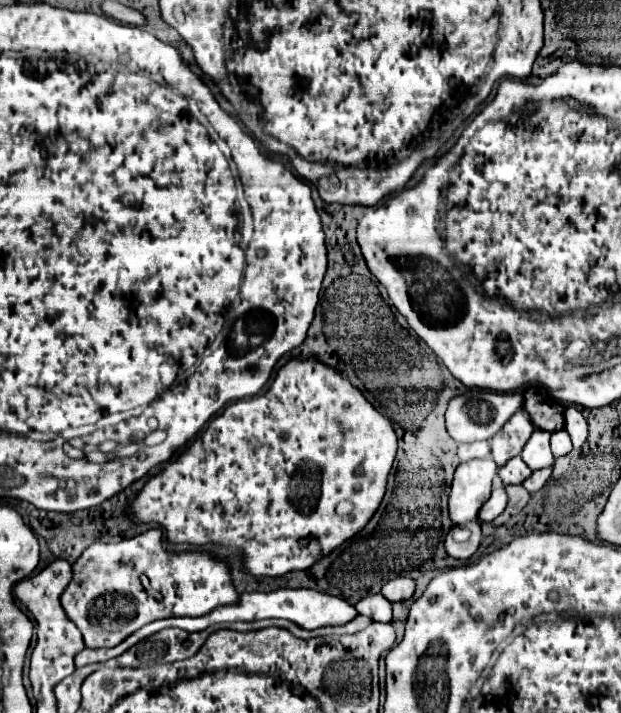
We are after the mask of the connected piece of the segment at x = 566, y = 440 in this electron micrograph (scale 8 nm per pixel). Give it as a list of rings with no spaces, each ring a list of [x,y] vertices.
[[[554,431],[550,443],[552,443],[552,453],[554,453],[556,457],[566,455],[566,453],[572,451],[572,443],[570,443],[570,437],[568,437],[566,431]]]

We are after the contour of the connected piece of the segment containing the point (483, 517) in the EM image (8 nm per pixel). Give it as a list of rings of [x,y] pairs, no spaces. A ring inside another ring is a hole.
[[[496,481],[496,483],[498,483],[498,485],[494,485],[492,497],[484,503],[484,507],[482,507],[480,513],[478,513],[478,521],[480,521],[480,523],[490,523],[490,521],[494,521],[494,519],[504,511],[504,507],[506,507],[508,497],[506,497],[506,491],[504,491],[504,485],[502,485],[502,481]]]

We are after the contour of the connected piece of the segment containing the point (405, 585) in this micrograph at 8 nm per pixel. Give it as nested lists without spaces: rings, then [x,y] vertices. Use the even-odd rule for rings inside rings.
[[[398,577],[398,579],[392,579],[388,581],[382,591],[380,591],[386,599],[390,599],[390,603],[396,603],[396,601],[406,601],[412,597],[414,593],[414,581],[412,579],[406,579],[406,577]]]

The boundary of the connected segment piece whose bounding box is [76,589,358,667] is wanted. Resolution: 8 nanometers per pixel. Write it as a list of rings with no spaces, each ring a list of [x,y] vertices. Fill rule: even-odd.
[[[278,589],[278,591],[272,591],[272,593],[242,593],[238,603],[232,603],[232,605],[222,605],[222,607],[216,607],[214,611],[210,611],[210,615],[202,615],[202,617],[190,617],[190,619],[160,619],[160,621],[152,621],[150,625],[138,629],[134,635],[130,635],[126,641],[122,641],[118,647],[114,649],[84,649],[76,655],[76,667],[84,667],[84,665],[90,665],[90,663],[104,663],[108,659],[114,659],[118,655],[122,655],[124,651],[128,651],[132,645],[136,645],[140,639],[156,633],[156,631],[162,631],[166,627],[178,627],[178,629],[184,629],[184,631],[202,631],[214,623],[224,623],[224,621],[256,621],[256,619],[288,619],[296,625],[300,625],[302,629],[318,629],[318,627],[326,627],[326,625],[344,625],[348,623],[350,619],[354,619],[358,613],[352,605],[348,605],[344,599],[338,599],[338,597],[332,597],[332,595],[326,595],[326,593],[318,593],[314,589]]]

